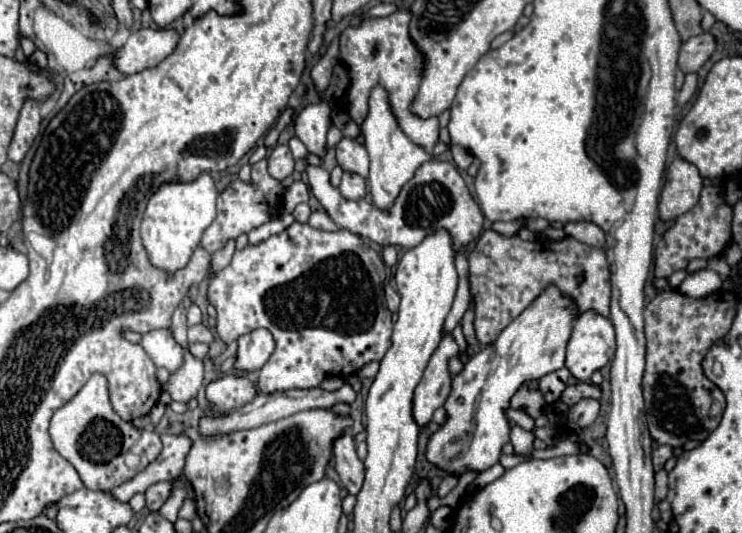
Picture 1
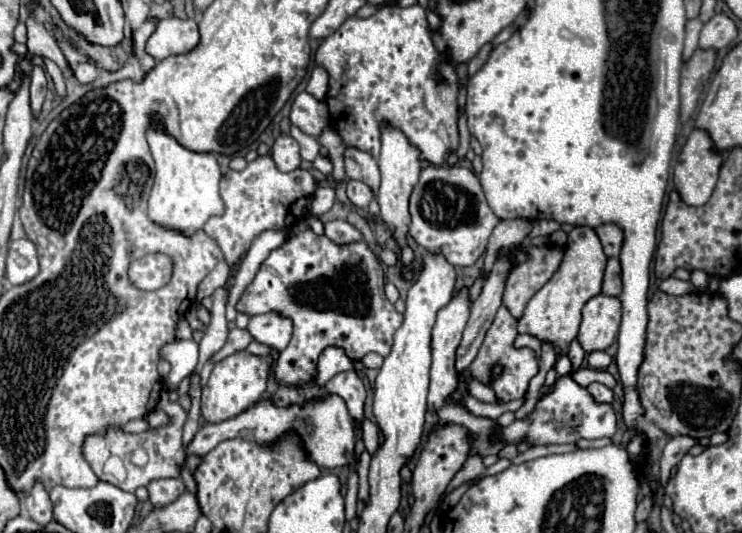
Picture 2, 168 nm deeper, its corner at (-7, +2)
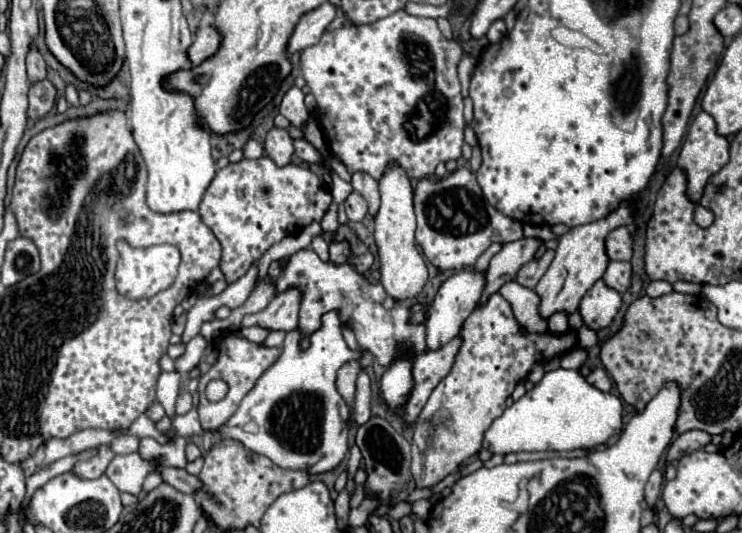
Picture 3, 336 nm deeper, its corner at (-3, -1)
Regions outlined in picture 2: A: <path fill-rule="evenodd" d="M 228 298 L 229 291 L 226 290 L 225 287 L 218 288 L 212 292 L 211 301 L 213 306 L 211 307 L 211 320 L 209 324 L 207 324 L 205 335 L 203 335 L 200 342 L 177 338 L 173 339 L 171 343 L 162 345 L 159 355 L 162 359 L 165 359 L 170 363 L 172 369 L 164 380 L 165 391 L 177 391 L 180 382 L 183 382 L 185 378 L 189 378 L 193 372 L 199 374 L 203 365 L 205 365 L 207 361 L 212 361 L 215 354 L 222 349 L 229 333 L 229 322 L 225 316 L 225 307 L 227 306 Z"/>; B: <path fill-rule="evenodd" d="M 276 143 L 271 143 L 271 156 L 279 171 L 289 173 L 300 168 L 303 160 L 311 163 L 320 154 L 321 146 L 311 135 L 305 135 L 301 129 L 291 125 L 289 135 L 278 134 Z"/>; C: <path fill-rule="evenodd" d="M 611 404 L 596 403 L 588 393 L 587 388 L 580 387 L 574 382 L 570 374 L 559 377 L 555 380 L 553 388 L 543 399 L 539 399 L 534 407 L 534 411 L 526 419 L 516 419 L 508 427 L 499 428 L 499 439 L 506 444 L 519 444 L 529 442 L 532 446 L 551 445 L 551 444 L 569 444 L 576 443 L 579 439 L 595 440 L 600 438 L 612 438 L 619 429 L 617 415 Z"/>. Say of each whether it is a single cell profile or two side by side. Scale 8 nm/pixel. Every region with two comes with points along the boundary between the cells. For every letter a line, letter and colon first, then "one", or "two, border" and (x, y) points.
A: two, border (198, 342), (198, 360), (194, 368), (195, 371)
B: two, border (289, 135), (297, 143), (299, 154), (303, 159)
C: one

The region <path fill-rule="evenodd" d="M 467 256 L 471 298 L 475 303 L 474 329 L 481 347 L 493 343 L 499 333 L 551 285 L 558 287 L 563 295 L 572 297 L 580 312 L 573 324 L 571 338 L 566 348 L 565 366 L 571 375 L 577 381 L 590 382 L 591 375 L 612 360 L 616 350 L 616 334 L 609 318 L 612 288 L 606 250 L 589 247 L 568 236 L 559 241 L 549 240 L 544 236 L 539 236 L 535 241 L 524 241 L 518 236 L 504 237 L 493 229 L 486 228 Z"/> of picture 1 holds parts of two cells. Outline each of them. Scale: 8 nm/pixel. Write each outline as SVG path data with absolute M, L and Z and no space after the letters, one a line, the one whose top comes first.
M486 228L480 234L472 250L467 253L467 256L471 298L475 303L474 329L481 347L493 343L499 333L549 285L558 287L563 295L572 297L580 313L593 310L603 317L610 316L612 288L609 263L604 249L589 247L589 245L580 243L577 239L568 236L559 241L549 240L544 236L539 236L535 241L524 241L518 236L504 237L493 229Z
M593 310L580 313L573 324L571 338L566 348L565 366L571 375L581 382L590 382L591 375L610 362L616 350L616 334L609 317Z

